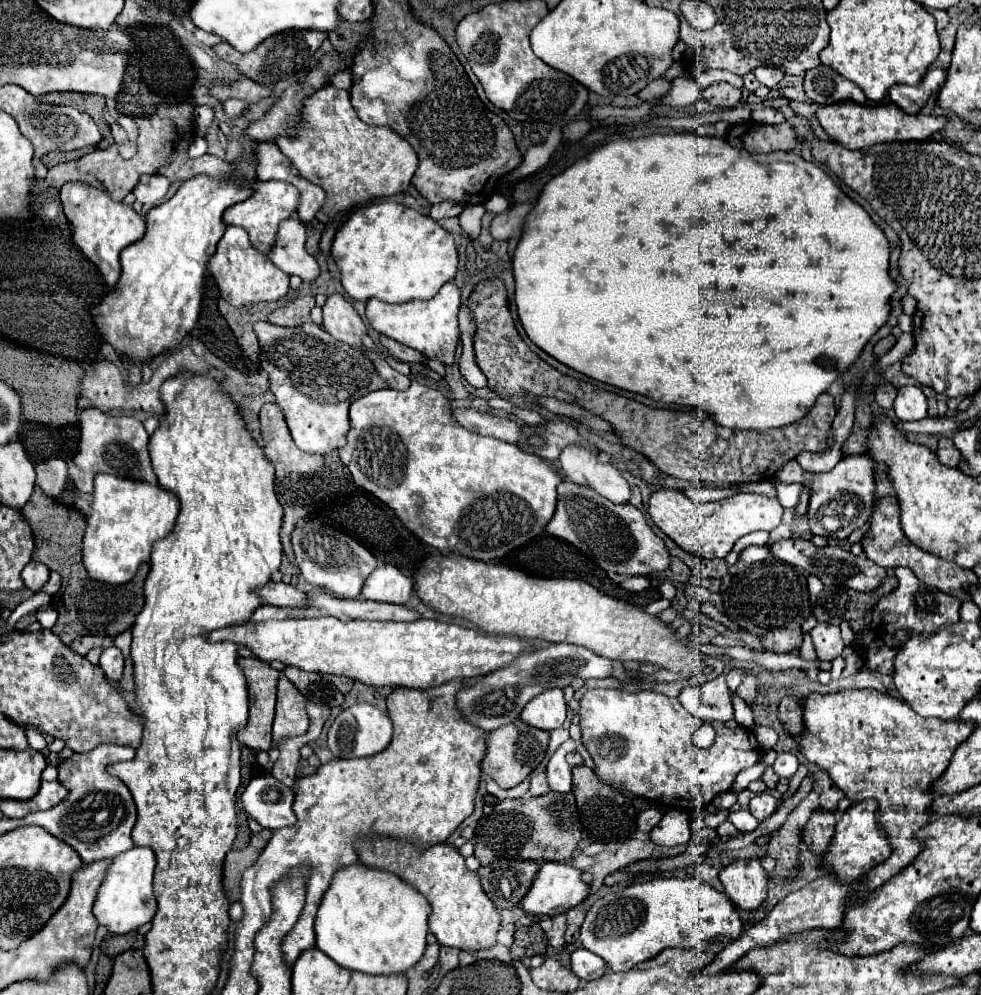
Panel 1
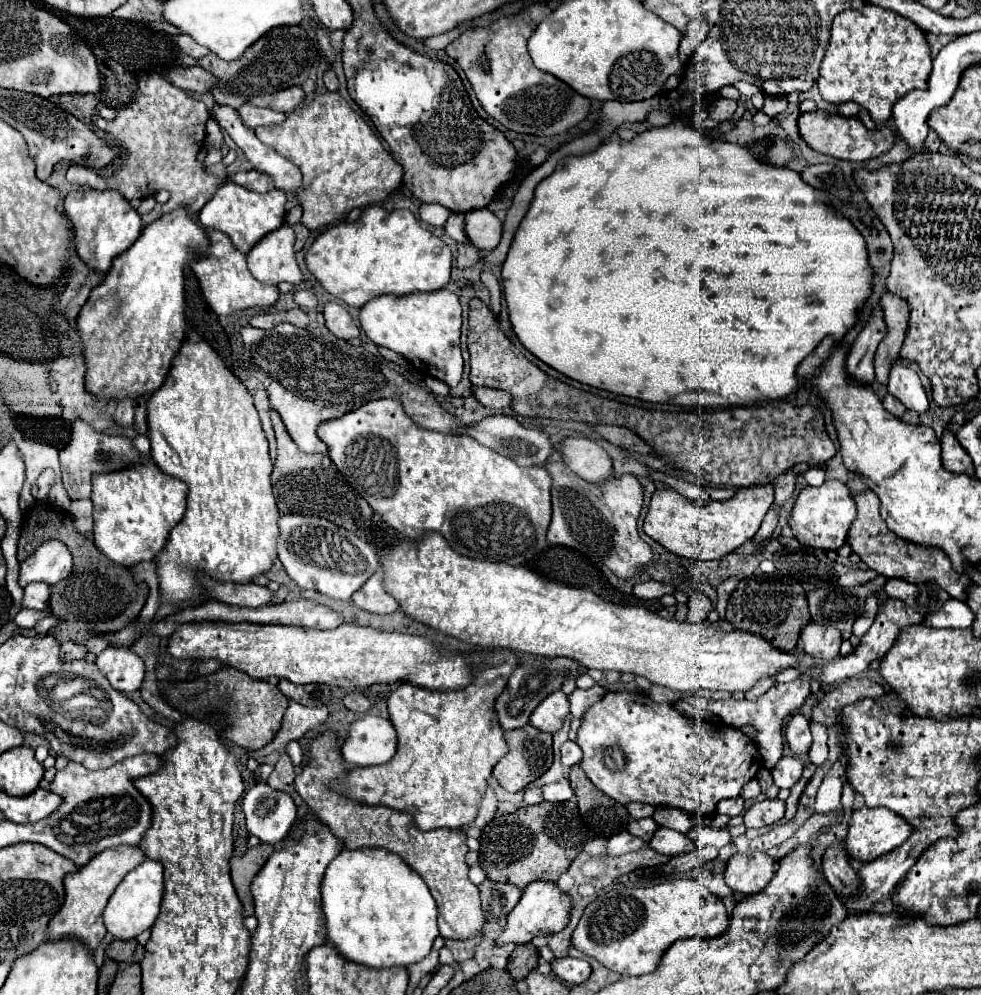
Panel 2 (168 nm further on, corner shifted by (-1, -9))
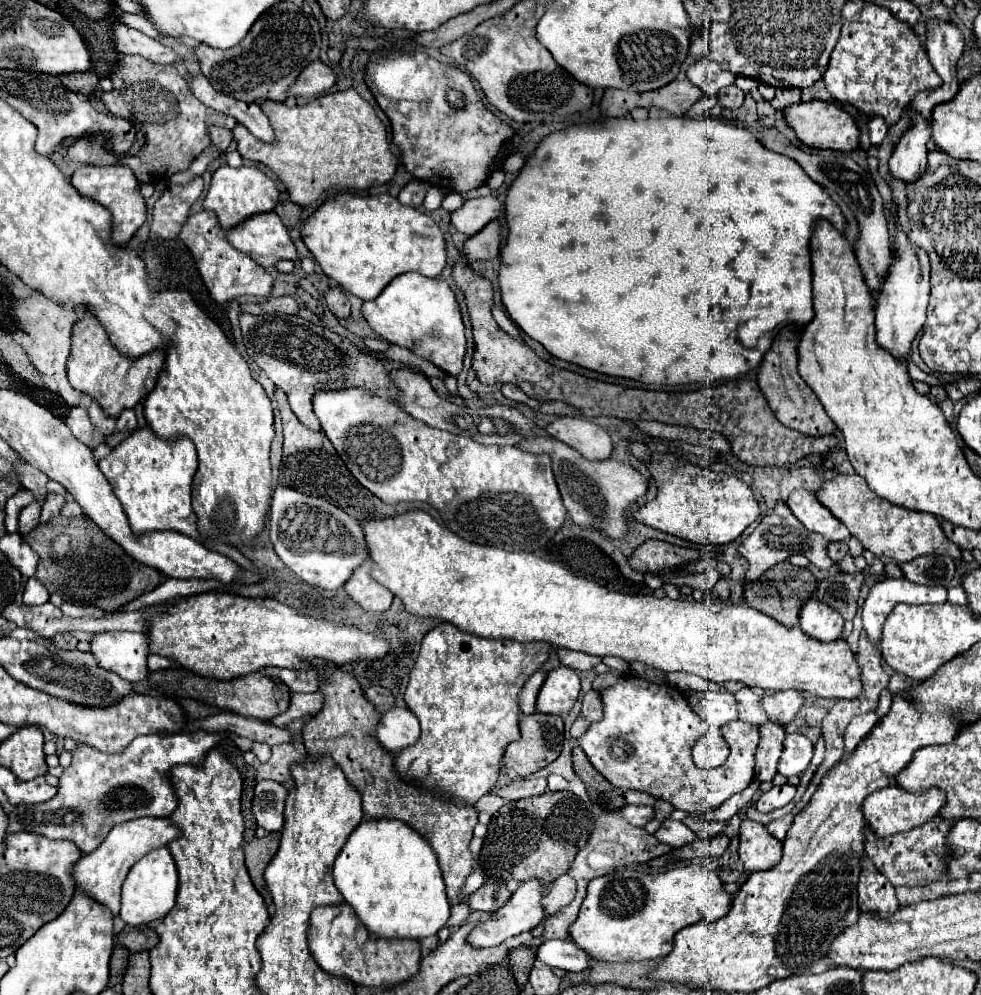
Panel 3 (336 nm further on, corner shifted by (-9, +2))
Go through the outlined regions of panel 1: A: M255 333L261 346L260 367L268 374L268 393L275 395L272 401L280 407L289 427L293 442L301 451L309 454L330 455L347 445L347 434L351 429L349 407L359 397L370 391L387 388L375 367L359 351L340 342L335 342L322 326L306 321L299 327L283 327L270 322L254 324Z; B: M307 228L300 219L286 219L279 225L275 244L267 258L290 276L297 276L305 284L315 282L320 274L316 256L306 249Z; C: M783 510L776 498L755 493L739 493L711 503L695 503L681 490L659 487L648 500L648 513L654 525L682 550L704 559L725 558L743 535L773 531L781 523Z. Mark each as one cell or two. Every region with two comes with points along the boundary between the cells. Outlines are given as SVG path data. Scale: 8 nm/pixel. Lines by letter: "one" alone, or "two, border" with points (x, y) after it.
A: one
B: one
C: one

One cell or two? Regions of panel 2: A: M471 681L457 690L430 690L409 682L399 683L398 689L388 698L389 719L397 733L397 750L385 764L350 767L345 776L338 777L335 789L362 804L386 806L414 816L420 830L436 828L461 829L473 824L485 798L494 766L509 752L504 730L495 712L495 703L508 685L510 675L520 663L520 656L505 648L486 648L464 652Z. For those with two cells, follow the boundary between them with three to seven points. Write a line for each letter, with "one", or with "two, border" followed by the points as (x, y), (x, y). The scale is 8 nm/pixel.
A: one

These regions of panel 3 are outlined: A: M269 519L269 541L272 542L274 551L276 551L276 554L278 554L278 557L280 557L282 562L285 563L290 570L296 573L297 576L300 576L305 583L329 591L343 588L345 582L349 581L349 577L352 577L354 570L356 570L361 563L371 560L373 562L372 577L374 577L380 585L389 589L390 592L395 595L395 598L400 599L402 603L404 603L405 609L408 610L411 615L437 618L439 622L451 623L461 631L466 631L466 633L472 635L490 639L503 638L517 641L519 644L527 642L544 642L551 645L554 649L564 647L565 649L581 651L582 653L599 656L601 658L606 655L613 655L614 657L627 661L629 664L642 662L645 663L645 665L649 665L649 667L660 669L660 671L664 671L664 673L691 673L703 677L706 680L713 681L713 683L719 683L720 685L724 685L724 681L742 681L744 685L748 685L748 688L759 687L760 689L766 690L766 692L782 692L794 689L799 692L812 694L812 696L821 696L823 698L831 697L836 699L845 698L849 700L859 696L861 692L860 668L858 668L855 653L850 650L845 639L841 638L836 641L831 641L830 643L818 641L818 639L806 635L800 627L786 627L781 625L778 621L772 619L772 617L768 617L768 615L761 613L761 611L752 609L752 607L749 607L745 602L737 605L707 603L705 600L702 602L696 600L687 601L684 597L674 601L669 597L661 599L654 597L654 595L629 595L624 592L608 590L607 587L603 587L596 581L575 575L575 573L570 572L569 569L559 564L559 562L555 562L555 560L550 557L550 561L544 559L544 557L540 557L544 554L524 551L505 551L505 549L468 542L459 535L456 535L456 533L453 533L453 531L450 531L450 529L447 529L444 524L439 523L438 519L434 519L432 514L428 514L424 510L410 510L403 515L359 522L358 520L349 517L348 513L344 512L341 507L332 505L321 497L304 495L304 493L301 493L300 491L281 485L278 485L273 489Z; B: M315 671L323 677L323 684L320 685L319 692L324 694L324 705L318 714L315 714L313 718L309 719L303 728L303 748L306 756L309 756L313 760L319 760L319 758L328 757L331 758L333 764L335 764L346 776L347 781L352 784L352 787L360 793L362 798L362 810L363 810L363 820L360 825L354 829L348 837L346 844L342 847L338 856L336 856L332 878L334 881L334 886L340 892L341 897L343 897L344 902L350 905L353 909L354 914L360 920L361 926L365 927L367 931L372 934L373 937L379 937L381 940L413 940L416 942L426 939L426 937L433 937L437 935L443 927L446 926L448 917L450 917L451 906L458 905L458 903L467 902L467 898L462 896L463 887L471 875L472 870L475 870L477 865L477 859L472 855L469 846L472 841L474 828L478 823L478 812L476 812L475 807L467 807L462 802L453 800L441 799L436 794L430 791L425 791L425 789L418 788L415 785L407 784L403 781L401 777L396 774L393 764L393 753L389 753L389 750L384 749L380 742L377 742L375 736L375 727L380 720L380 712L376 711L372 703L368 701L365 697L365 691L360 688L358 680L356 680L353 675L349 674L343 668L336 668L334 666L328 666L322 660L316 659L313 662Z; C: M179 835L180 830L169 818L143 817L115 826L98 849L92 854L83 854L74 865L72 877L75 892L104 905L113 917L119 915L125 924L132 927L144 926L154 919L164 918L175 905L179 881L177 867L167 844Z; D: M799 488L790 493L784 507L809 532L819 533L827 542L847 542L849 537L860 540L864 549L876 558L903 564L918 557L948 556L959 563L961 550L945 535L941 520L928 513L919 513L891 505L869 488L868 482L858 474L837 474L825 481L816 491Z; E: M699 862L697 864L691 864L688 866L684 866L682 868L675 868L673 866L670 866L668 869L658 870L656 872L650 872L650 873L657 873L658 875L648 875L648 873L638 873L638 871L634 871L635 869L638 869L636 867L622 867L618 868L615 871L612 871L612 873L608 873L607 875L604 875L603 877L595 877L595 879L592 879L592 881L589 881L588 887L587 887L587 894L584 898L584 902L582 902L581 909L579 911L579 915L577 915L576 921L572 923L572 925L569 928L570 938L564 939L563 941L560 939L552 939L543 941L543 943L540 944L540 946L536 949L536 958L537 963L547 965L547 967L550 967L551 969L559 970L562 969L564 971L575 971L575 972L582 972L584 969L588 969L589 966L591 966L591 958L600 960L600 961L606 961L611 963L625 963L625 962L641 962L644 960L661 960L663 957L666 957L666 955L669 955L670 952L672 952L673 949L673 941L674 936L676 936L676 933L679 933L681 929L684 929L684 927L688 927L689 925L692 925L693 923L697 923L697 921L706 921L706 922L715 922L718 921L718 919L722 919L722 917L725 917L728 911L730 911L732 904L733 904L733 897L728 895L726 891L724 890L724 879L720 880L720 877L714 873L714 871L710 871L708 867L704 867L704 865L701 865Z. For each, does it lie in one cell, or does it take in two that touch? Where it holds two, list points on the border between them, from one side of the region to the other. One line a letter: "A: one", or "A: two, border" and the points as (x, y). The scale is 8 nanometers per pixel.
A: two, border (361, 522), (365, 541), (369, 559)
B: two, border (363, 820), (397, 819), (418, 833), (435, 854), (445, 894), (451, 905)
C: two, border (166, 846), (161, 845), (146, 852), (129, 869), (120, 888), (119, 914)
D: two, border (817, 492), (816, 496), (818, 499), (845, 526), (851, 535)
E: two, border (570, 940), (573, 940), (591, 957)

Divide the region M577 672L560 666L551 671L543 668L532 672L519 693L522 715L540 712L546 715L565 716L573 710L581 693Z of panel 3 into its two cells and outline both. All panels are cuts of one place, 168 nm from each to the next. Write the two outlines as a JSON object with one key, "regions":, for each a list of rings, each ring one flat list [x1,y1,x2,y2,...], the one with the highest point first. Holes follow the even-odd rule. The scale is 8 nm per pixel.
{"regions":[[[569,667,547,671,546,681,538,693,536,712,564,717,573,710,581,693,580,684,577,672]],[[543,668,532,672,524,682,519,693,519,708,522,715,531,715,536,712,537,697,546,681,547,671]]]}

